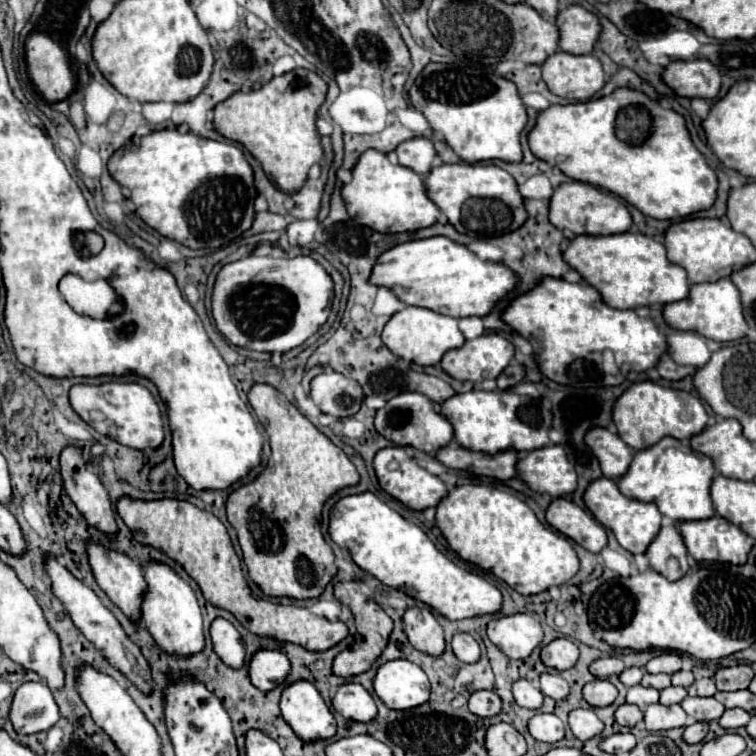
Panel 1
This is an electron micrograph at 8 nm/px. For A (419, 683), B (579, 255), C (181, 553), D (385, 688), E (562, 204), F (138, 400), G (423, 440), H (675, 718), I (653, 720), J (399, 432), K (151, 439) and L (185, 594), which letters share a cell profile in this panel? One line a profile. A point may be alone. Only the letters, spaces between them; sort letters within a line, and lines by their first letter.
A D
B
C
E
F K
G J
H I
L

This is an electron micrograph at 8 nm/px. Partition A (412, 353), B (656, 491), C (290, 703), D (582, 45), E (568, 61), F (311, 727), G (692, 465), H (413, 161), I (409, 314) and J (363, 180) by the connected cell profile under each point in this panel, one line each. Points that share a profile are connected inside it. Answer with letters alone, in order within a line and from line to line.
A I
B G
C F
D
E
H
J

